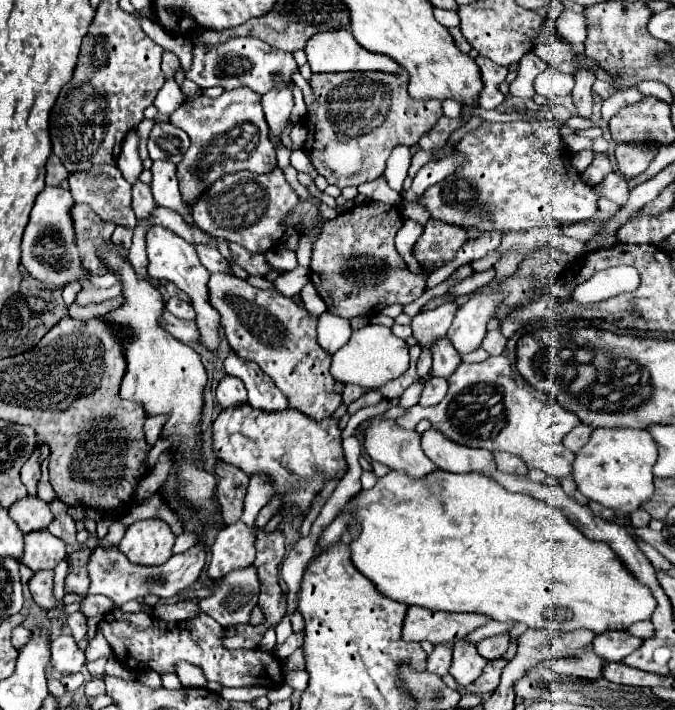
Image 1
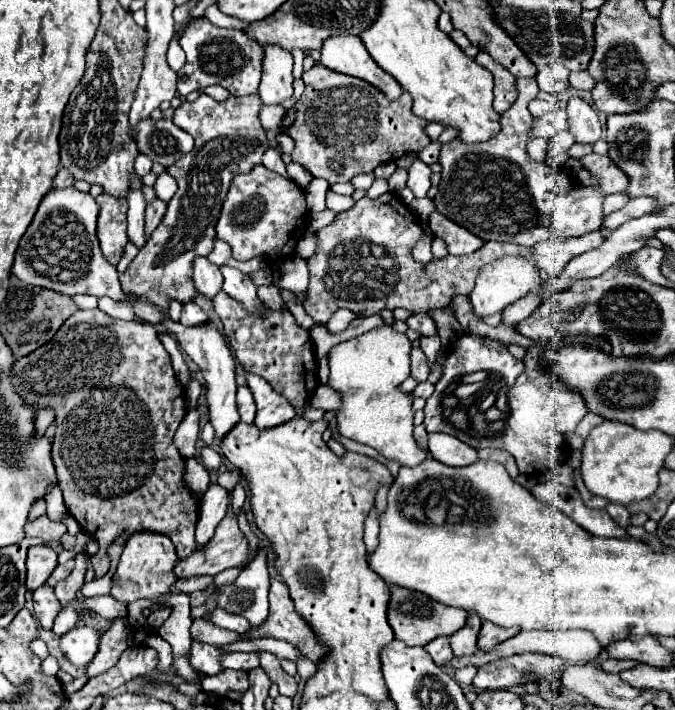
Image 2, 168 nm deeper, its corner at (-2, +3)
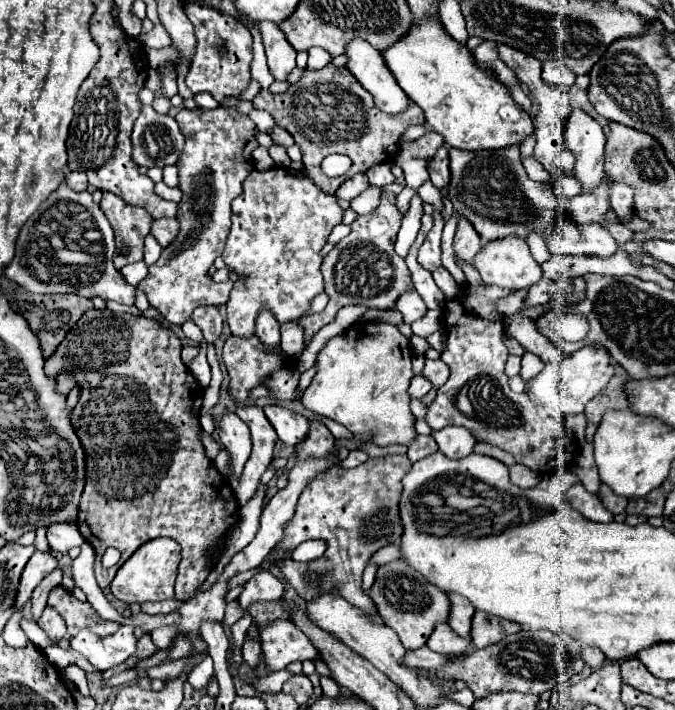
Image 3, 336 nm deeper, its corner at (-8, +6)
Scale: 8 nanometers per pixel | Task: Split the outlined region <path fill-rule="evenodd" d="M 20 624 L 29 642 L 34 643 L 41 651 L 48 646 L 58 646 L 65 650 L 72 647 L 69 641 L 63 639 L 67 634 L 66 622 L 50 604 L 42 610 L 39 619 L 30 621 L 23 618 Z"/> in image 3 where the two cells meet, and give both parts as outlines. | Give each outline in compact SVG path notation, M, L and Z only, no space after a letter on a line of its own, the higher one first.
M47 604L42 610L39 619L36 620L37 624L47 633L47 636L51 641L62 640L64 635L67 634L66 622L62 615L59 615L55 609Z
M23 618L20 624L22 630L26 633L26 637L29 638L29 642L34 643L34 645L41 651L48 646L58 646L65 650L69 650L72 647L70 642L64 639L51 641L51 639L48 638L47 633L45 633L40 625L37 624L37 621L30 621Z

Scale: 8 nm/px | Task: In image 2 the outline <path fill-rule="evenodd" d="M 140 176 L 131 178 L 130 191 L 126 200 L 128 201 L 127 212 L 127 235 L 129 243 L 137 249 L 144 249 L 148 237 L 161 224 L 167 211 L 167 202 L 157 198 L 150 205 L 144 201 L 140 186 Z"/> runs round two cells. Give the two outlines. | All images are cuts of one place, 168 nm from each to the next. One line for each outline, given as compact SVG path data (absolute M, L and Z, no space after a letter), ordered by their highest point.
M138 175L131 178L130 191L126 198L128 201L127 235L129 243L136 246L137 249L144 249L149 237L147 231L145 231L145 211L147 204L140 190L142 183Z
M157 198L150 205L147 205L145 211L145 231L147 235L151 236L153 232L161 224L167 211L167 202Z

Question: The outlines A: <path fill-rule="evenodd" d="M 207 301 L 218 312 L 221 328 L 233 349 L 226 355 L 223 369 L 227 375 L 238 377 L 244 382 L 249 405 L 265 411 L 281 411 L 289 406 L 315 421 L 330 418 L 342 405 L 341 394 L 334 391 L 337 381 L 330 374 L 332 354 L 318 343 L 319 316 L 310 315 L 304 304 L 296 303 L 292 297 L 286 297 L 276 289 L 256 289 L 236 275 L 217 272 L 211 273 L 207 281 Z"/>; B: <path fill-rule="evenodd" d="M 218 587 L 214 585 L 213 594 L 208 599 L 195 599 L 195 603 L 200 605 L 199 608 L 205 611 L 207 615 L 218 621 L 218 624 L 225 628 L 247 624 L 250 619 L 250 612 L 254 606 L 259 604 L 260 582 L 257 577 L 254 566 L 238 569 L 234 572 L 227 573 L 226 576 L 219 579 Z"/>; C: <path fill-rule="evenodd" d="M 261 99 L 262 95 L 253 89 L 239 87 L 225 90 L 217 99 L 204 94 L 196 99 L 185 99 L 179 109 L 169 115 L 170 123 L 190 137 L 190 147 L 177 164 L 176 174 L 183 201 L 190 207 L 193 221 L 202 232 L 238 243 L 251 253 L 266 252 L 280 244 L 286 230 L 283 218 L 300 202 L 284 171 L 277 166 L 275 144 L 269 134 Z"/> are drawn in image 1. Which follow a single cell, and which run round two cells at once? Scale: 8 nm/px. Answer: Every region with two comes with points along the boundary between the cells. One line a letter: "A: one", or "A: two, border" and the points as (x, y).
A: two, border (233, 350), (241, 356), (252, 360), (284, 395), (288, 405)
B: one
C: two, border (277, 166), (266, 172), (247, 169), (226, 172), (208, 185), (190, 206)

